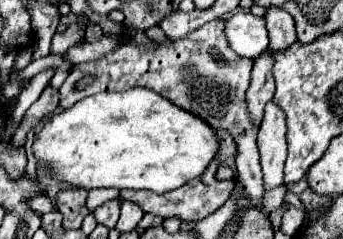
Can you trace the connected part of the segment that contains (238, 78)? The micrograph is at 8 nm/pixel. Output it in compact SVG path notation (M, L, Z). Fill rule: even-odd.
M214 19L196 31L192 31L188 37L170 41L168 45L160 43L152 51L144 51L140 47L134 47L130 43L122 43L114 53L110 53L104 59L80 63L76 65L66 81L60 87L60 107L68 109L76 101L100 93L100 91L126 91L132 87L148 87L162 97L170 99L172 103L178 103L182 109L202 117L208 121L214 129L228 129L230 135L238 143L238 155L236 155L236 169L238 179L244 183L248 207L258 209L264 213L262 197L264 197L264 179L260 169L260 155L256 147L256 127L248 123L248 115L244 111L244 93L250 83L250 71L252 71L252 59L240 57L232 51L226 35L224 35L224 19ZM84 75L96 75L96 83L88 85L82 91L76 91L74 85Z

